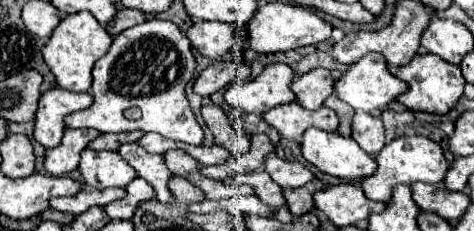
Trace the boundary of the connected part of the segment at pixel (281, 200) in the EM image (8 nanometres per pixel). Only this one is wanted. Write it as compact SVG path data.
M257 170L257 172L251 172L251 174L241 174L241 176L235 176L235 178L229 178L225 182L243 182L243 184L249 184L255 188L255 194L269 206L277 208L277 206L285 206L285 196L281 194L281 186L277 186L269 174L265 174L263 170Z

